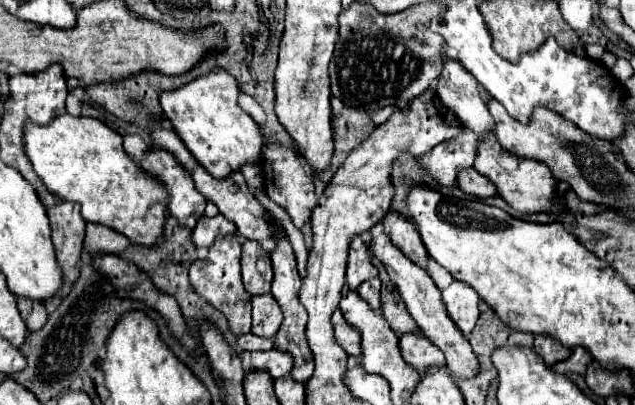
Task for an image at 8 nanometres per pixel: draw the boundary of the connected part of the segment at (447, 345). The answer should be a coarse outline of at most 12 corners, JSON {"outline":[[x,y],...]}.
{"outline":[[369,231],[419,329],[445,353],[453,377],[479,371],[447,317],[441,291],[385,231]]}

